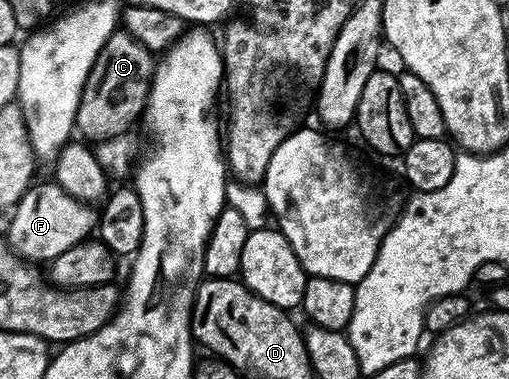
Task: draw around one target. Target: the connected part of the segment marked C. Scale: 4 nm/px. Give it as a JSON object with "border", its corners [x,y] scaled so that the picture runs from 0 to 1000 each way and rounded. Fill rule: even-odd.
{"border":[[[244,82],[222,87],[218,103],[210,103],[202,135],[194,135],[179,177],[179,198],[171,198],[171,219],[155,261],[149,348],[161,351],[159,361],[175,377],[226,367],[255,348],[263,338],[259,330],[279,317],[285,277],[293,269],[303,179],[303,140],[273,113],[273,103]]]}

